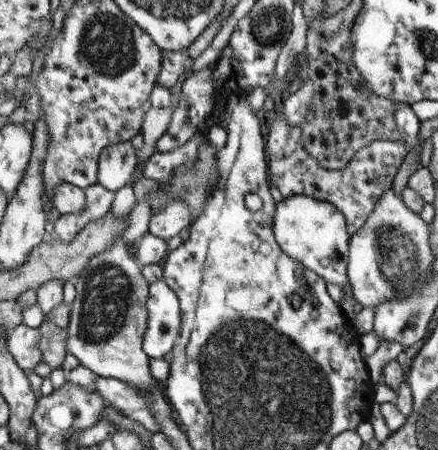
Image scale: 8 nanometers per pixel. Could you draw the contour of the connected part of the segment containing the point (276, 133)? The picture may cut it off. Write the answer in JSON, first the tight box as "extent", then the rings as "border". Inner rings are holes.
{"extent":[265,117,408,237],"border":[[[281,117],[271,121],[265,150],[270,156],[271,183],[284,198],[307,195],[318,198],[319,201],[330,202],[346,217],[350,237],[366,223],[378,199],[392,187],[392,181],[408,154],[403,141],[373,141],[355,152],[345,167],[323,168],[302,144],[300,127],[290,125]]]}

